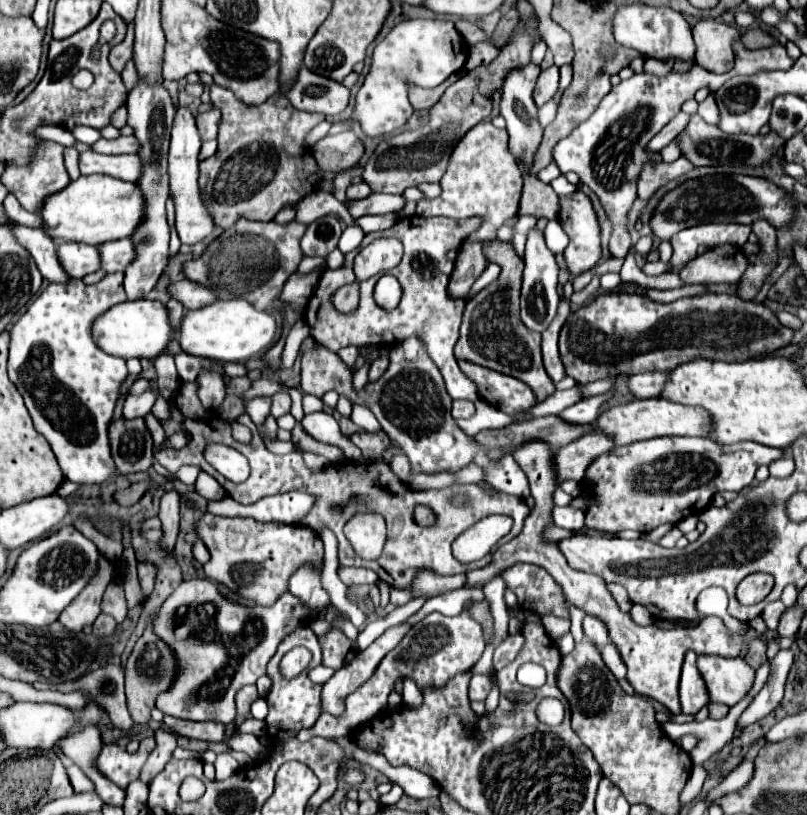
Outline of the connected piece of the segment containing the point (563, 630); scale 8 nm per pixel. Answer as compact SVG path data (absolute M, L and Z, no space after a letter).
M545 615L543 625L545 625L547 633L551 635L551 639L557 641L557 639L570 631L571 623L567 619L555 619L555 615Z

